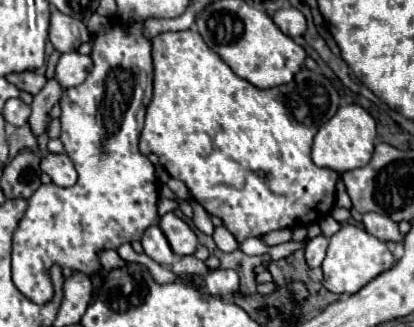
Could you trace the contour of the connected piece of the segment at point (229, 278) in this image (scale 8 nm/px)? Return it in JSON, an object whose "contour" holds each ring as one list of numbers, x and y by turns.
{"contour":[[216,269,206,275,206,289,210,295,226,297,238,291,238,275,232,269]]}

